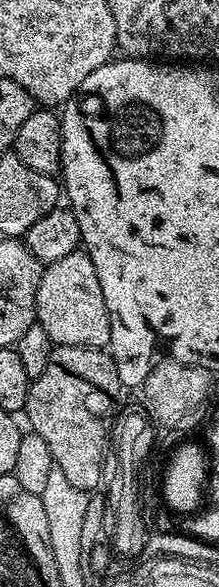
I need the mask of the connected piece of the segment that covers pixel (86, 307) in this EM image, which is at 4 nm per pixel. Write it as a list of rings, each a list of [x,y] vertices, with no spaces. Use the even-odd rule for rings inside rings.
[[[78,251],[63,255],[63,259],[55,259],[55,263],[42,268],[37,292],[36,324],[47,331],[54,346],[74,345],[88,349],[105,349],[108,346],[111,339],[111,319],[107,315],[107,303],[103,303],[103,287],[99,287],[99,275],[95,275],[95,263],[91,263],[88,253]]]

